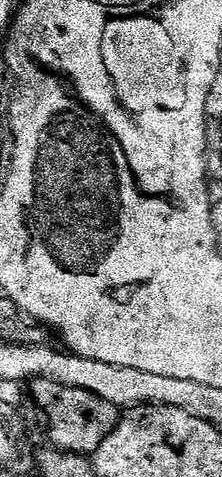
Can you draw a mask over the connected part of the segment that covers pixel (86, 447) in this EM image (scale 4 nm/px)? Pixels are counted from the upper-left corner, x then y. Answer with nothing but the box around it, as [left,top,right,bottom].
[30,378,121,455]

